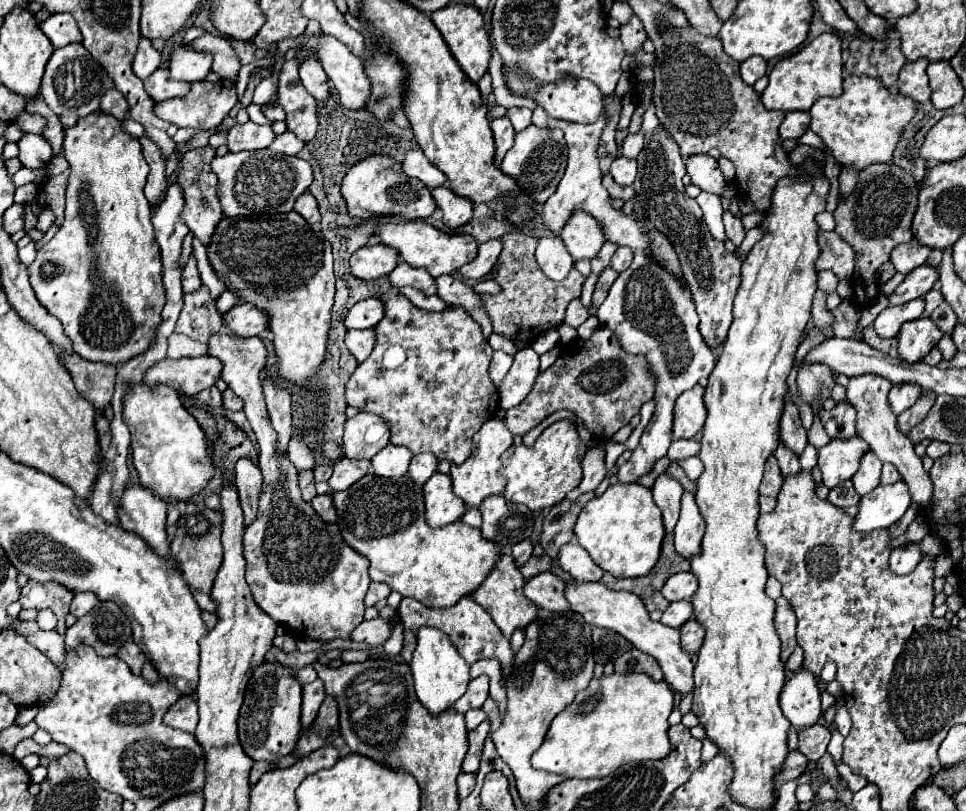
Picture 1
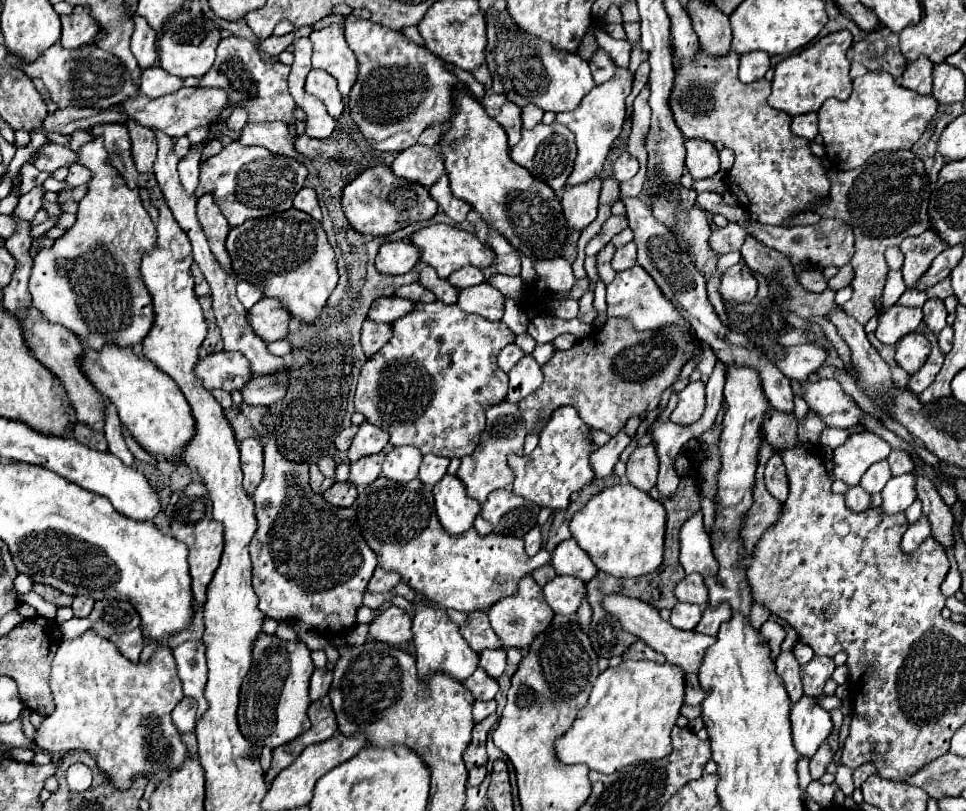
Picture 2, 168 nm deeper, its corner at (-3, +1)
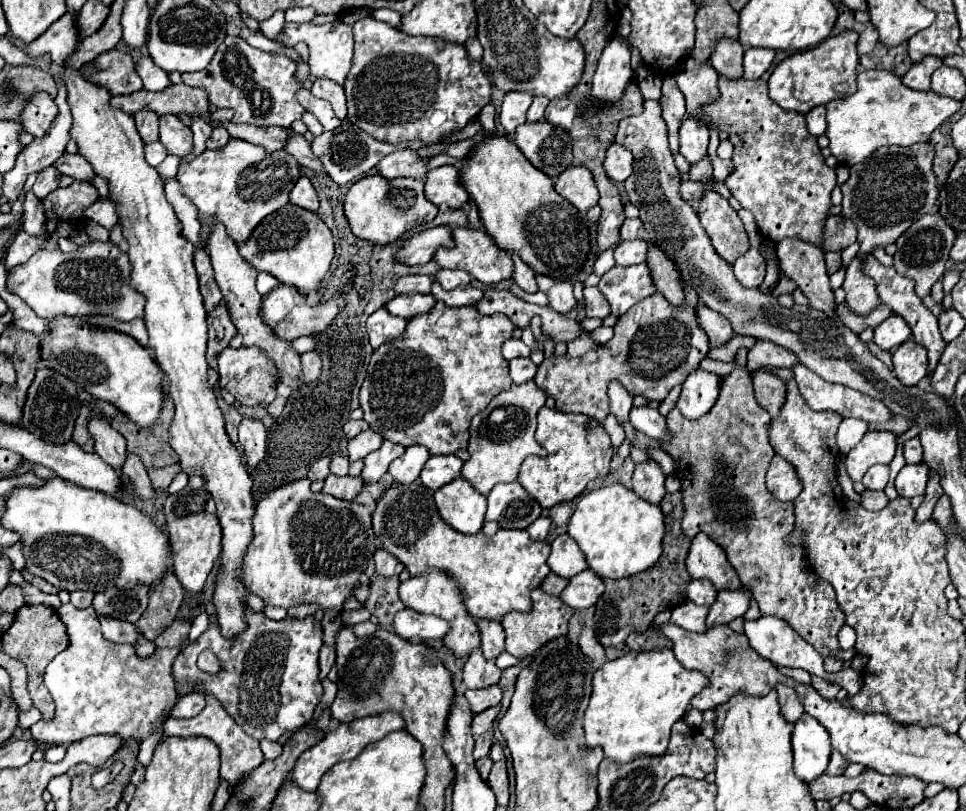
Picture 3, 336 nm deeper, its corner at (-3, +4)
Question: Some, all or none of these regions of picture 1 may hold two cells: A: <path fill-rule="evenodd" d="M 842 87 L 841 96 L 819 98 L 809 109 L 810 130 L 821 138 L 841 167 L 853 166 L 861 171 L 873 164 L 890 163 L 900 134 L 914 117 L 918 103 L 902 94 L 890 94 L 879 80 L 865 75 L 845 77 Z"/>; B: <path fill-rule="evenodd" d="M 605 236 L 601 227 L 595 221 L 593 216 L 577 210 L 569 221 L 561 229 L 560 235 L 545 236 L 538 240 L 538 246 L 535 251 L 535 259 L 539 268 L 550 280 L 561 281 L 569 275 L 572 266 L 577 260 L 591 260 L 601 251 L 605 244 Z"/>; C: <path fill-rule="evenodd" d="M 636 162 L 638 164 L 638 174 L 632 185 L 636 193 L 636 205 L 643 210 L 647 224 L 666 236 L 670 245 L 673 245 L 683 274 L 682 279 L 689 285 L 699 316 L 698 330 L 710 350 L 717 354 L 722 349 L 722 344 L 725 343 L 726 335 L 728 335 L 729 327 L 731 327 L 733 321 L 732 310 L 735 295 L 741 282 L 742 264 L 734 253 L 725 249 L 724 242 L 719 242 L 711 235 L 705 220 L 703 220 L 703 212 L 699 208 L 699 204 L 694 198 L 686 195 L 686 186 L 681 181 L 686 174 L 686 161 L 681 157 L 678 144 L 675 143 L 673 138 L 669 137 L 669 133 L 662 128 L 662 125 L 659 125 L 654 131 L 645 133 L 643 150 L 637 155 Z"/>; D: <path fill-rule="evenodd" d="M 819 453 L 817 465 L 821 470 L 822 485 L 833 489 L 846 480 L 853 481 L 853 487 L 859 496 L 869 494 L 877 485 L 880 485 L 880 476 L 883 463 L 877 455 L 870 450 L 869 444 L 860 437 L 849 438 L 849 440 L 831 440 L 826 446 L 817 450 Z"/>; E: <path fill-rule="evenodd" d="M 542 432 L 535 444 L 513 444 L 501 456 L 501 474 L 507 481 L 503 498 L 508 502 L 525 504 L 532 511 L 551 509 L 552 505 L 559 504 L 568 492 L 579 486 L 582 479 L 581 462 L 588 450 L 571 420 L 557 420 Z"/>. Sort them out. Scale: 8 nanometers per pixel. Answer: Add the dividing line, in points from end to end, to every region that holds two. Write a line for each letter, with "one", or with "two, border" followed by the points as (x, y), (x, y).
A: one
B: two, border (560, 235), (566, 251), (574, 262)
C: one
D: two, border (869, 448), (860, 457), (858, 467), (850, 479)
E: one

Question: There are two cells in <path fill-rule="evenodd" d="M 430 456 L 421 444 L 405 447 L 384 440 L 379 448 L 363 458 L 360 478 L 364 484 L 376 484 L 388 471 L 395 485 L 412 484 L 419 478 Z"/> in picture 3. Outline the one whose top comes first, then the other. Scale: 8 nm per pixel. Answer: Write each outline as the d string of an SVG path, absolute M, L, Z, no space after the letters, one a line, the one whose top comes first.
M384 440L381 446L370 452L368 456L363 458L362 473L360 478L364 484L378 483L382 475L388 471L391 462L402 456L406 451L406 447L388 440Z
M421 444L407 446L404 454L394 459L388 467L388 473L394 479L394 484L405 485L415 482L430 456L428 449Z

